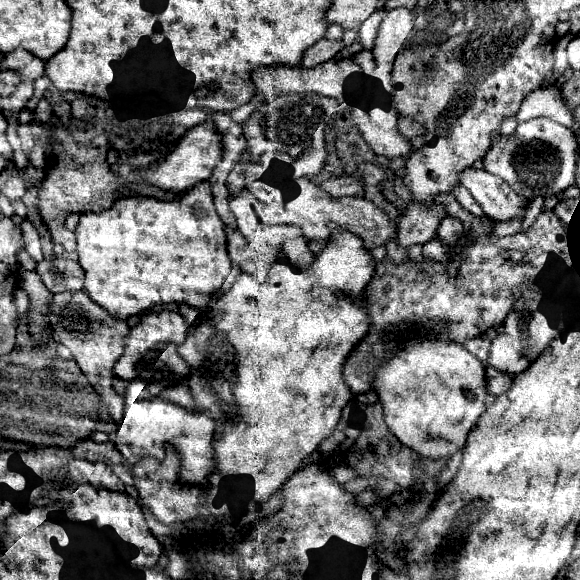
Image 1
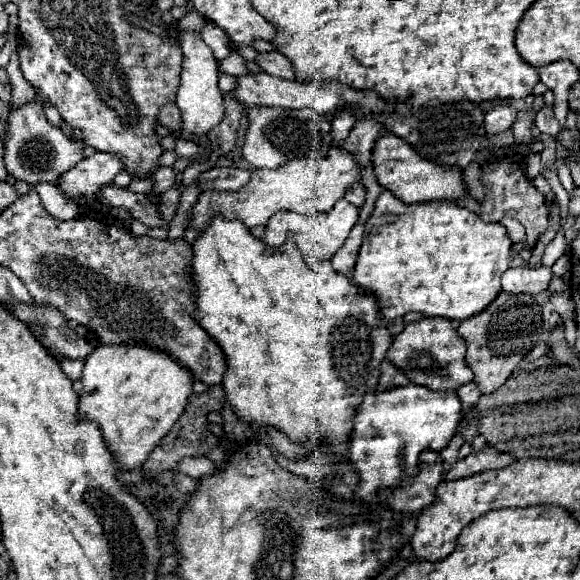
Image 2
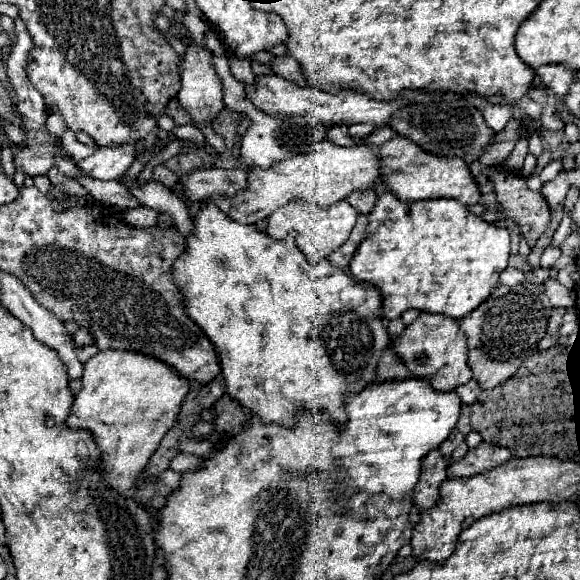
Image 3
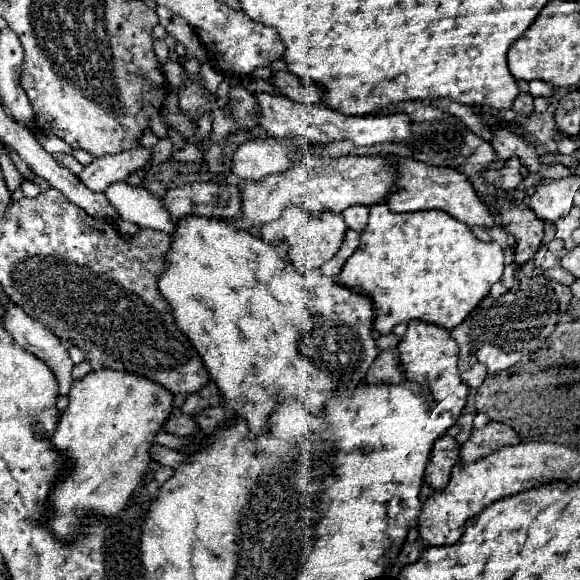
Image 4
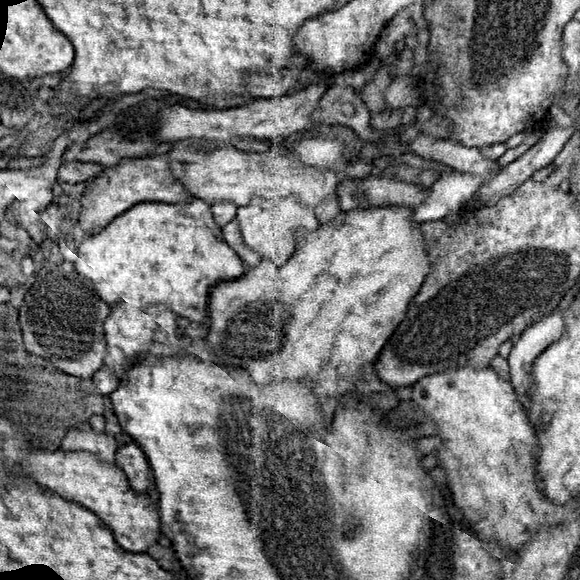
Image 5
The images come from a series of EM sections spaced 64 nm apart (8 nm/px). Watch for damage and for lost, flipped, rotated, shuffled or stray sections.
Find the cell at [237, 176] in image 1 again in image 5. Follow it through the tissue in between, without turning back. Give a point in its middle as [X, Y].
[220, 213]

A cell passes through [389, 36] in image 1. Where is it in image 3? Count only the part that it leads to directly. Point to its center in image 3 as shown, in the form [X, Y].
[202, 94]

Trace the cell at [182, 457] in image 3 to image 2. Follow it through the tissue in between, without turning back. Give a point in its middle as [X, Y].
[196, 468]

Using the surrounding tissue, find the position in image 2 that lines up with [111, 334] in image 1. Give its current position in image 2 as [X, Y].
[475, 343]

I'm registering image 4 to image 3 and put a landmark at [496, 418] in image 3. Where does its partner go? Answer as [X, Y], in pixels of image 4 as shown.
[504, 404]

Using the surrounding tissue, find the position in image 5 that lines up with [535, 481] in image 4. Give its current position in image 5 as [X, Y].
[43, 488]

